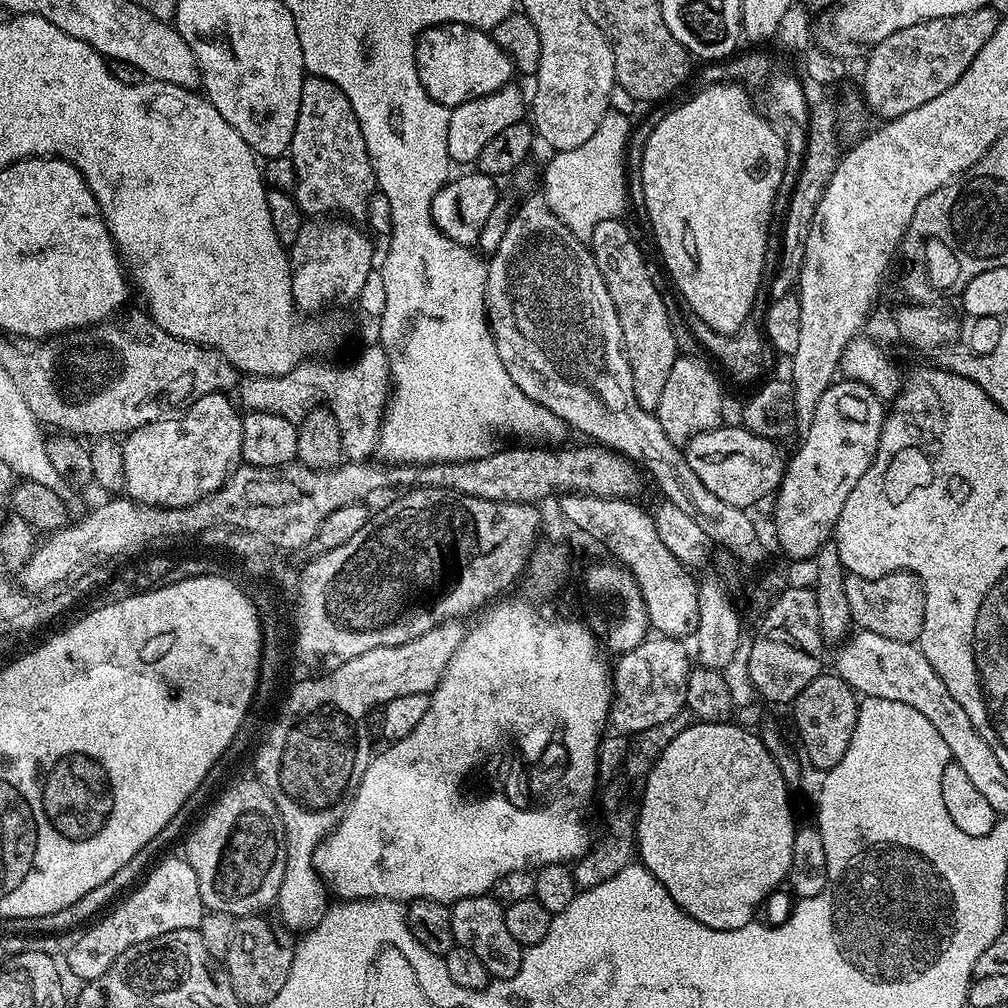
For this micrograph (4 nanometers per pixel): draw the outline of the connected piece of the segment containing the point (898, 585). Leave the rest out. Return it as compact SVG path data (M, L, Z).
M891 572L885 576L845 575L846 599L857 629L894 638L907 644L919 641L924 629L924 583L915 572Z

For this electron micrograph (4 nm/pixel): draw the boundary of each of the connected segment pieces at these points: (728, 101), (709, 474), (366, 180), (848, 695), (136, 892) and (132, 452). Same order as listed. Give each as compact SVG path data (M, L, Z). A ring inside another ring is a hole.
M740 82L714 83L701 87L697 96L689 98L685 104L672 108L664 117L660 116L653 128L653 133L646 140L642 150L641 182L642 194L645 198L643 211L648 214L648 224L652 227L652 236L656 239L656 248L680 291L680 296L689 304L691 315L702 318L710 330L731 334L736 332L746 322L746 318L757 307L756 295L760 292L760 279L765 279L763 260L770 249L768 243L768 223L772 220L772 207L776 204L776 196L781 195L780 183L783 180L783 171L786 170L787 146L782 137L775 134L772 122L760 116L752 109L752 100L748 97L745 85Z
M721 426L688 441L683 454L690 464L690 470L698 474L702 486L706 486L710 494L722 498L722 502L730 502L730 506L748 510L763 496L771 497L784 477L786 456L780 453L774 441L743 426Z
M305 75L302 86L302 102L298 106L298 122L294 126L290 155L296 171L296 204L308 218L324 218L329 214L343 214L348 218L367 214L367 200L377 190L376 175L366 150L358 118L342 90L321 76Z
M821 674L814 678L814 682L810 682L810 686L806 686L790 705L792 716L804 735L806 760L808 755L809 762L819 770L836 768L838 762L842 762L842 754L846 754L846 746L850 746L859 709L858 693L843 678L835 674Z
M183 855L167 856L153 863L143 879L111 911L101 915L91 926L85 927L79 933L81 936L69 946L68 968L80 982L106 974L118 954L130 950L130 946L138 946L138 942L170 934L170 930L199 929L206 909L202 894L198 894L198 877Z
M222 392L206 394L202 398L192 400L189 408L181 416L172 416L169 420L156 420L153 424L144 422L140 427L133 428L127 433L122 440L124 492L139 504L149 504L159 508L190 506L212 492L217 492L241 463L242 416L237 405L228 399L229 397Z

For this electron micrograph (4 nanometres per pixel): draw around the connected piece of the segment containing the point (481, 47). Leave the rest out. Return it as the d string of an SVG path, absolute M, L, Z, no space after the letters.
M436 24L433 28L421 32L416 39L416 69L426 94L434 98L434 102L445 104L449 110L457 104L466 103L467 100L497 92L514 76L511 58L492 41L491 35L483 27L471 24Z

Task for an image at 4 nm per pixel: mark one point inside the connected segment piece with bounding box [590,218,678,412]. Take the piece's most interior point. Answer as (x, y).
(649, 341)

